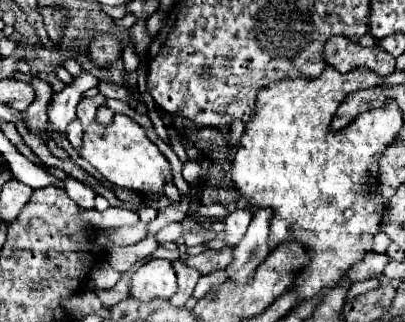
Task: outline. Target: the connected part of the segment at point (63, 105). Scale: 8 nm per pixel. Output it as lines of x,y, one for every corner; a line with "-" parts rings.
81,72
79,76
73,78
71,84
65,86
65,90
53,94
53,102
49,104
49,120
61,128
61,134
65,136
65,128
71,120
75,120
75,108
83,96
85,90
97,86
97,78
91,72

